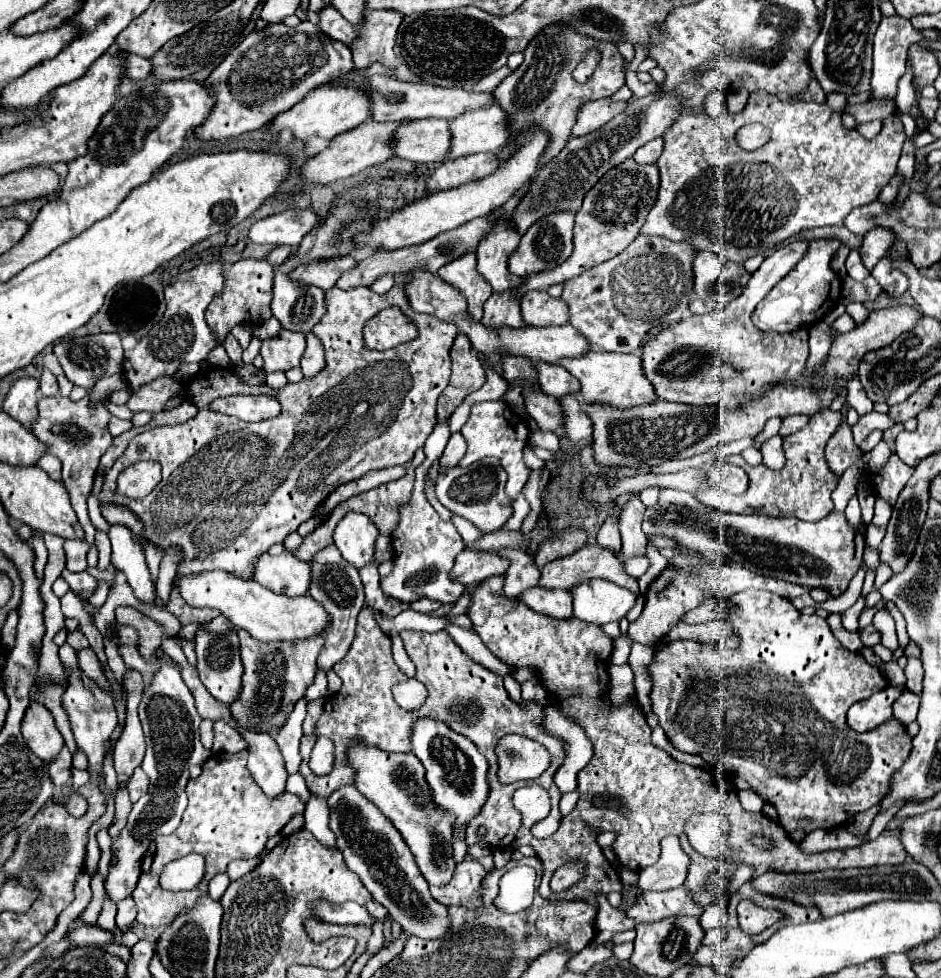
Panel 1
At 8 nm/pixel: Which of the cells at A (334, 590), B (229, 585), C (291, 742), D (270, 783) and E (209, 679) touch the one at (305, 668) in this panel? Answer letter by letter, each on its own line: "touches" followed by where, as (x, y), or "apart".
A: touches (319, 653)
B: touches (275, 640)
C: touches (291, 712)
D: touches (252, 729)
E: touches (241, 665)

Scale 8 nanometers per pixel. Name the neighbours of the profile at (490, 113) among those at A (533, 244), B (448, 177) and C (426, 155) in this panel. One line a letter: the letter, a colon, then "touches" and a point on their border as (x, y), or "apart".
A: apart
B: touches (470, 155)
C: touches (449, 140)

